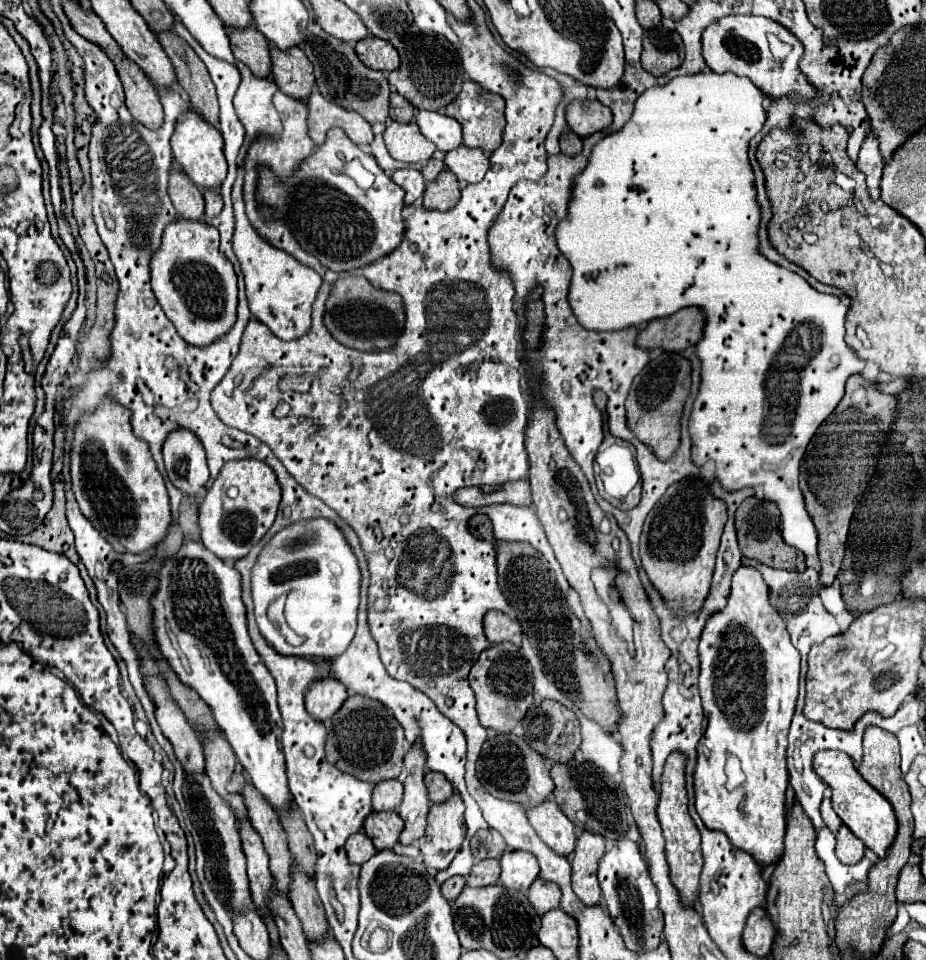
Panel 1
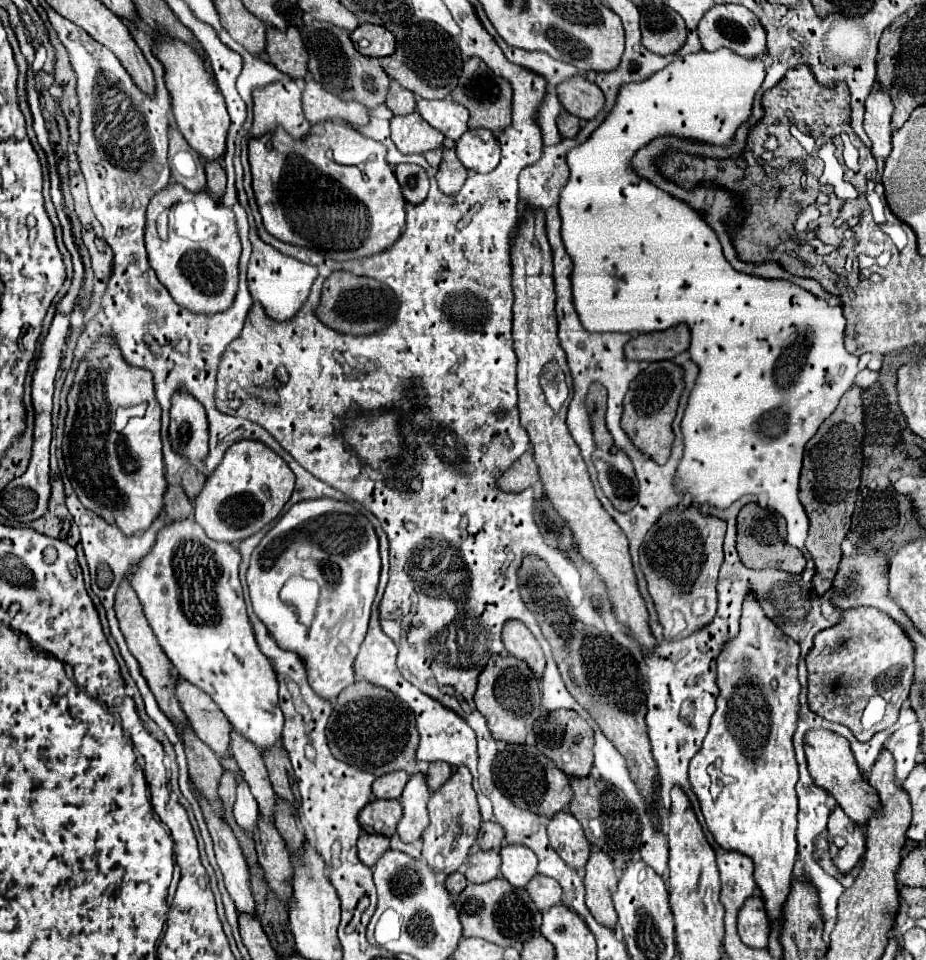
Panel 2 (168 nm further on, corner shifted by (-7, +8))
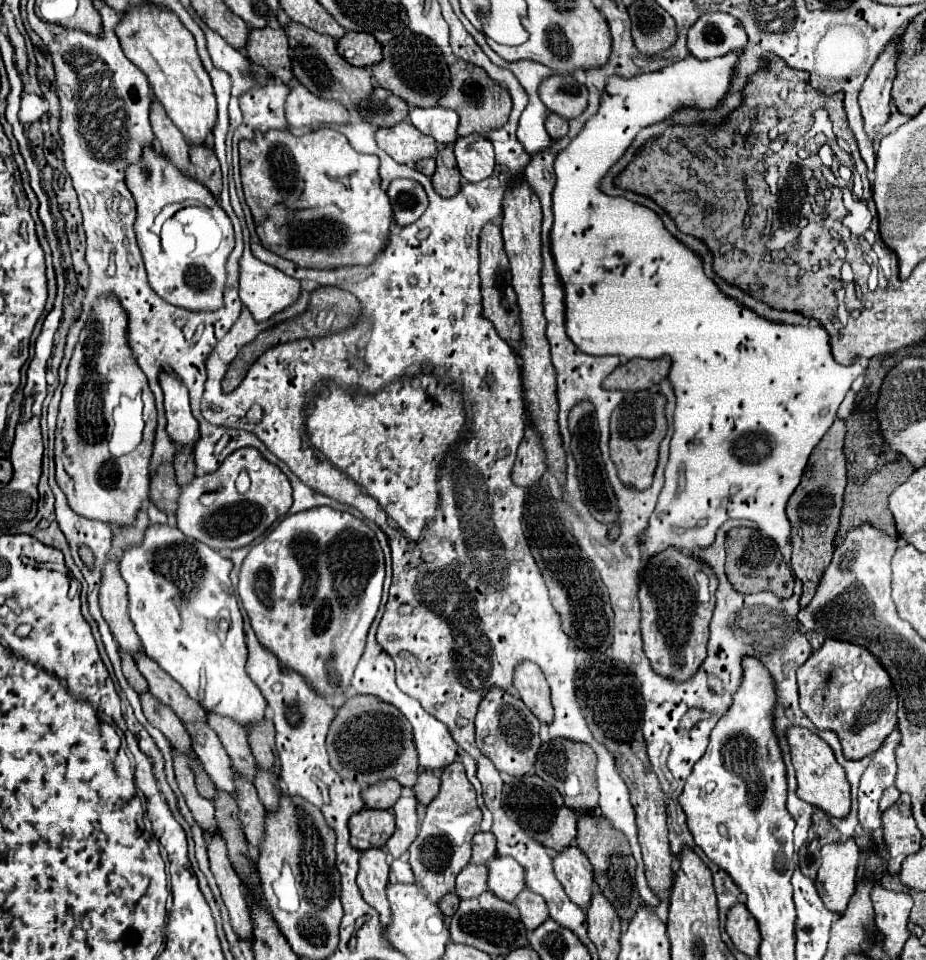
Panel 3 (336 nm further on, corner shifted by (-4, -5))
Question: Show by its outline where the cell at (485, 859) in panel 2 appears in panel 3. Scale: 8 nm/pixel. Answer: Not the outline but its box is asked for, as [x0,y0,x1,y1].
[455,864,487,898]

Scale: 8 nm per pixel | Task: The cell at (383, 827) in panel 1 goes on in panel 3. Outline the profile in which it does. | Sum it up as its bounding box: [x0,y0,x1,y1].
[349,808,395,850]

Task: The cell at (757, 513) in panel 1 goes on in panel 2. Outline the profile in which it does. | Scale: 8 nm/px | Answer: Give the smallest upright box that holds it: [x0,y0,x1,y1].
[736,503,806,573]

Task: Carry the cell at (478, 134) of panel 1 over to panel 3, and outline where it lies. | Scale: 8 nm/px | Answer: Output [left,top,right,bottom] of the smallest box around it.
[439,58,511,136]

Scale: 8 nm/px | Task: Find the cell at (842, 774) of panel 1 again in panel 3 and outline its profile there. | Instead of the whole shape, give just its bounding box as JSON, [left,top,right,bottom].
[787,726,851,818]

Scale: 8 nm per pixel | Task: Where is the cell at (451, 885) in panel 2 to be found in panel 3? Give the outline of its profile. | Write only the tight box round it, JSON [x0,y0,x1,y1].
[437,894,459,916]

